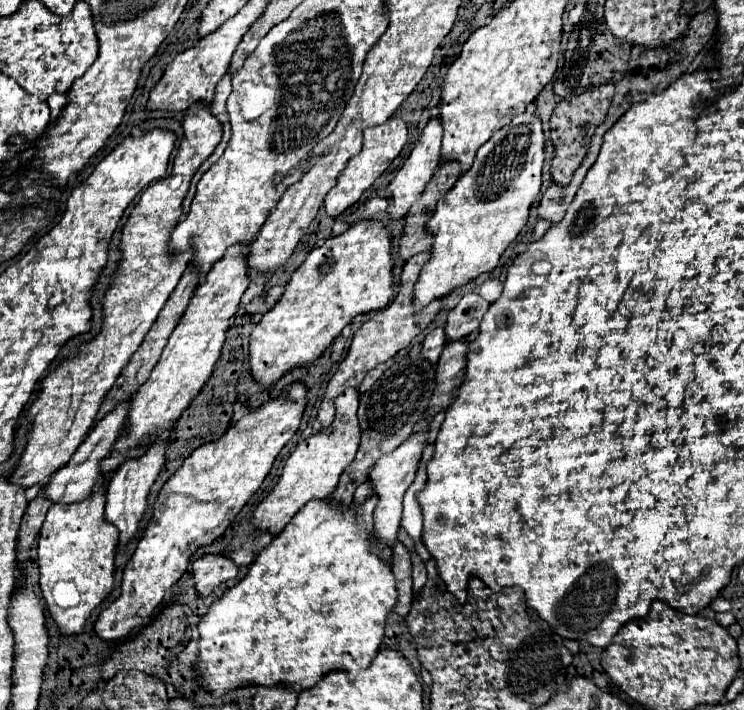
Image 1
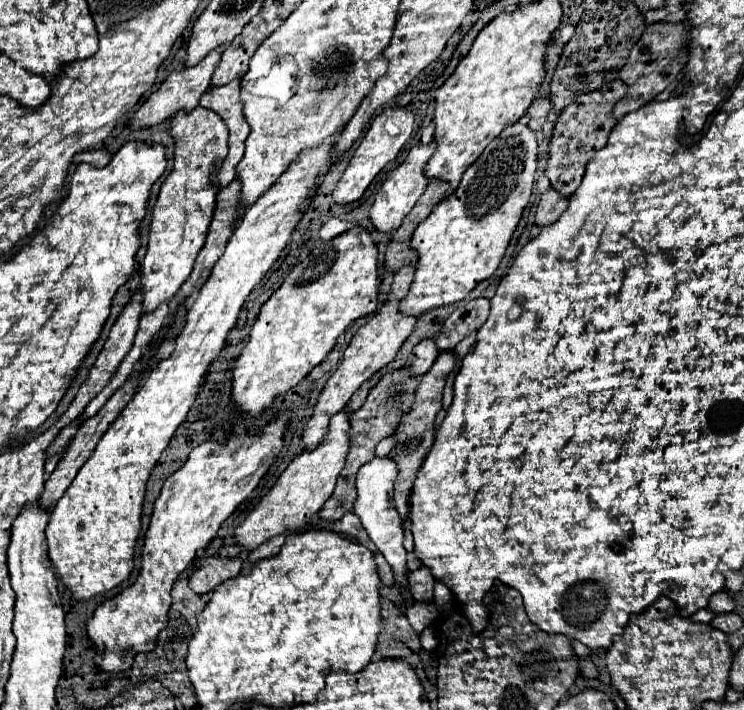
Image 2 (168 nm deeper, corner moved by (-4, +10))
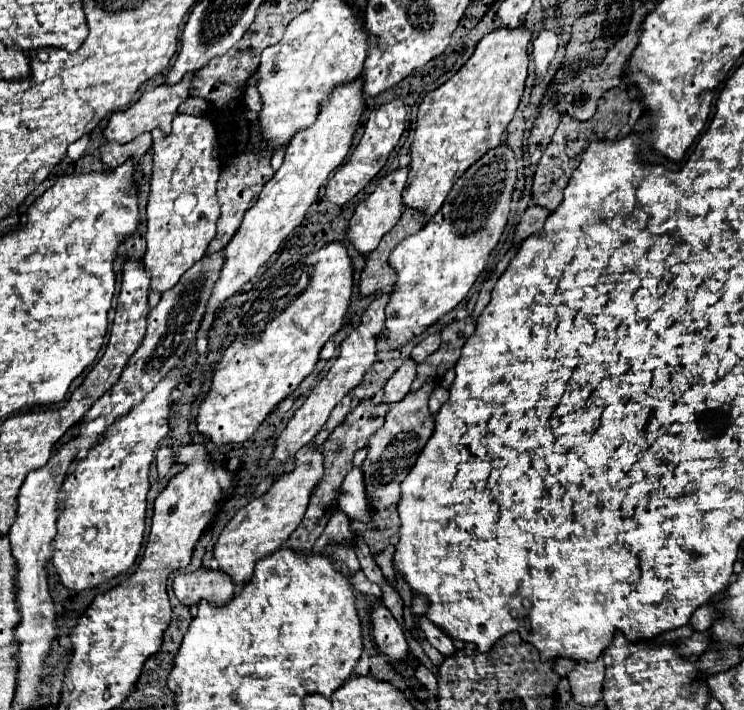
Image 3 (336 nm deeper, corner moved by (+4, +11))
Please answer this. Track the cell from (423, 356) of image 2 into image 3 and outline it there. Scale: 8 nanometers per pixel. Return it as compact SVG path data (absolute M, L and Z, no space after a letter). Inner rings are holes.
M406 358L404 364L396 370L396 374L384 386L384 402L392 404L402 400L410 392L414 378L416 378L416 362L412 358Z

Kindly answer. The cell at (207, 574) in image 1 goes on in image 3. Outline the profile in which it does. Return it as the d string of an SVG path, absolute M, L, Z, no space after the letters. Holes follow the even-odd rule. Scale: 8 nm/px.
M198 568L188 574L178 574L172 582L176 598L186 604L194 606L200 600L208 600L214 604L226 604L234 596L234 580L222 570Z

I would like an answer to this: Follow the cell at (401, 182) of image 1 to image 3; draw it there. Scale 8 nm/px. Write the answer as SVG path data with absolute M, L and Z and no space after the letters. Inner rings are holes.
M408 166L406 168L398 168L394 172L390 172L386 178L380 180L378 188L364 200L356 206L356 212L350 220L350 226L348 226L348 238L352 240L352 244L356 246L358 252L362 254L370 254L380 238L390 230L394 228L394 224L400 220L402 212L404 212L404 202L402 202L402 190L406 186L406 180L408 180Z

